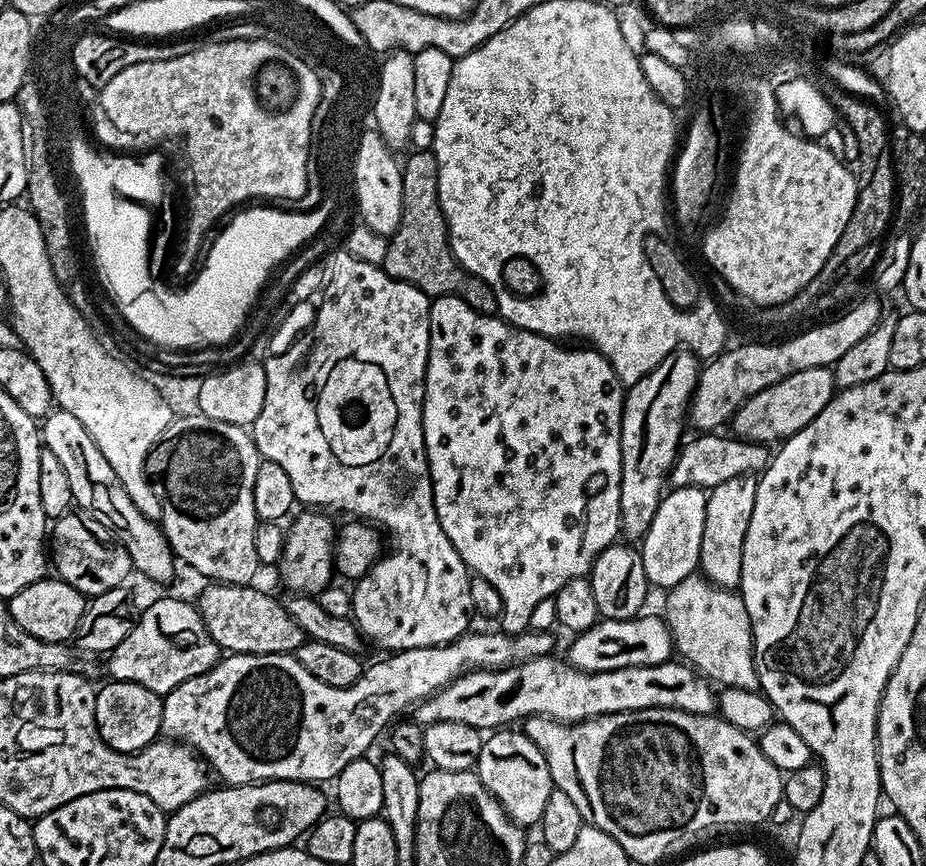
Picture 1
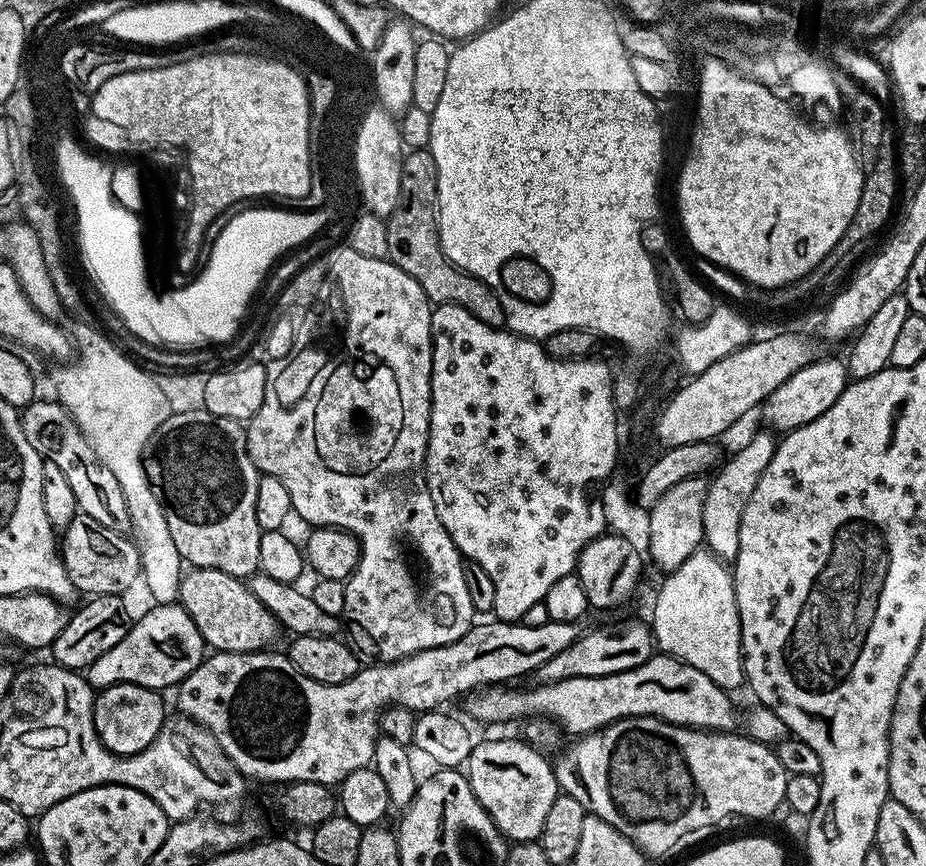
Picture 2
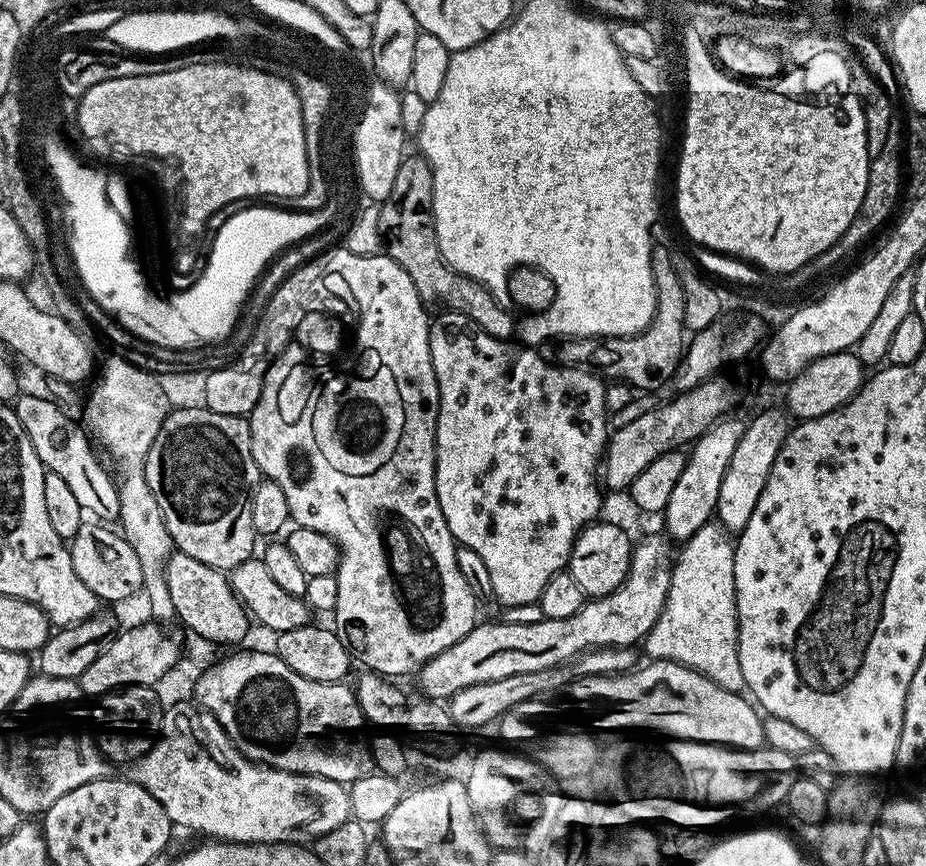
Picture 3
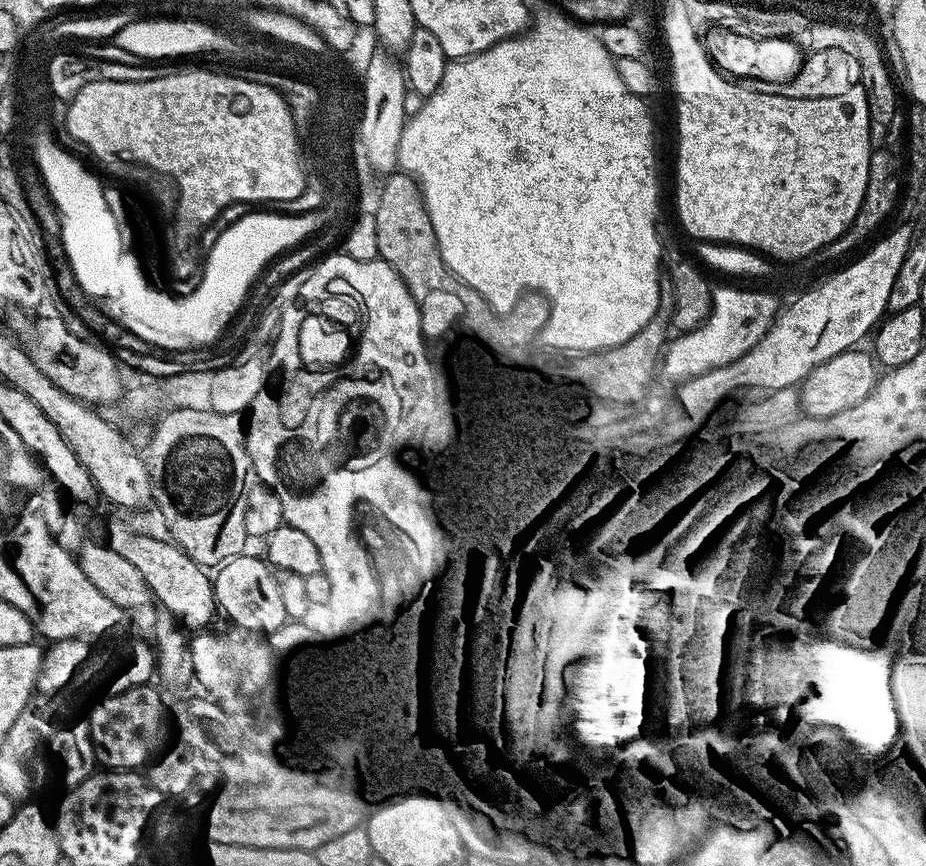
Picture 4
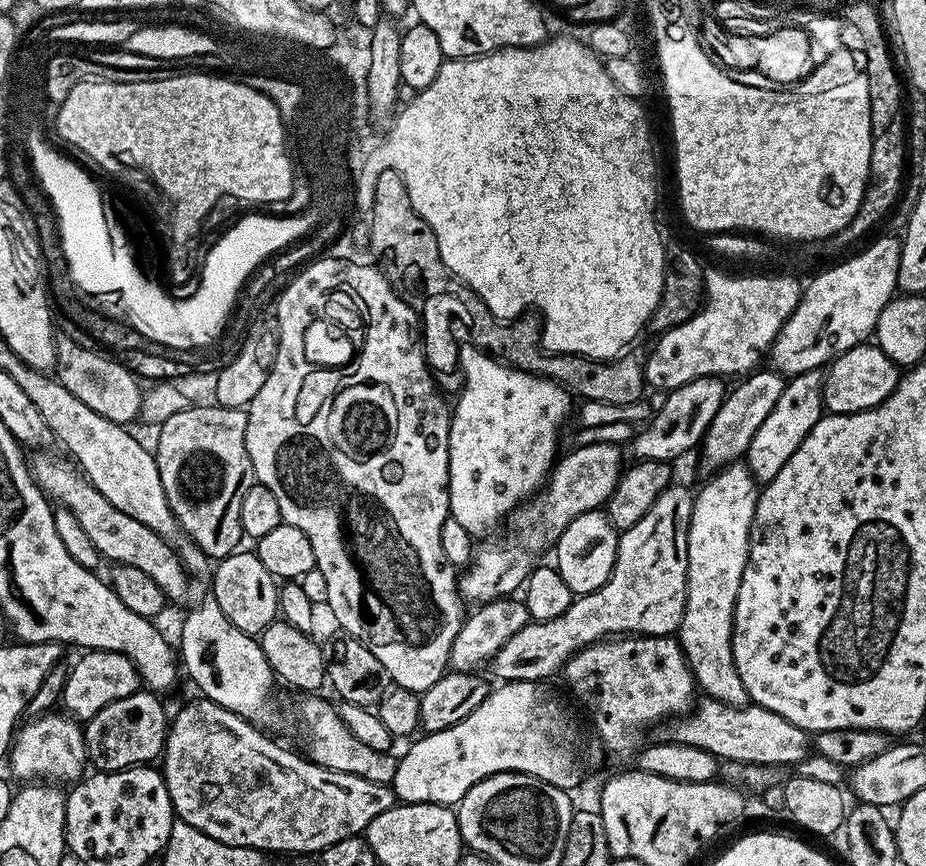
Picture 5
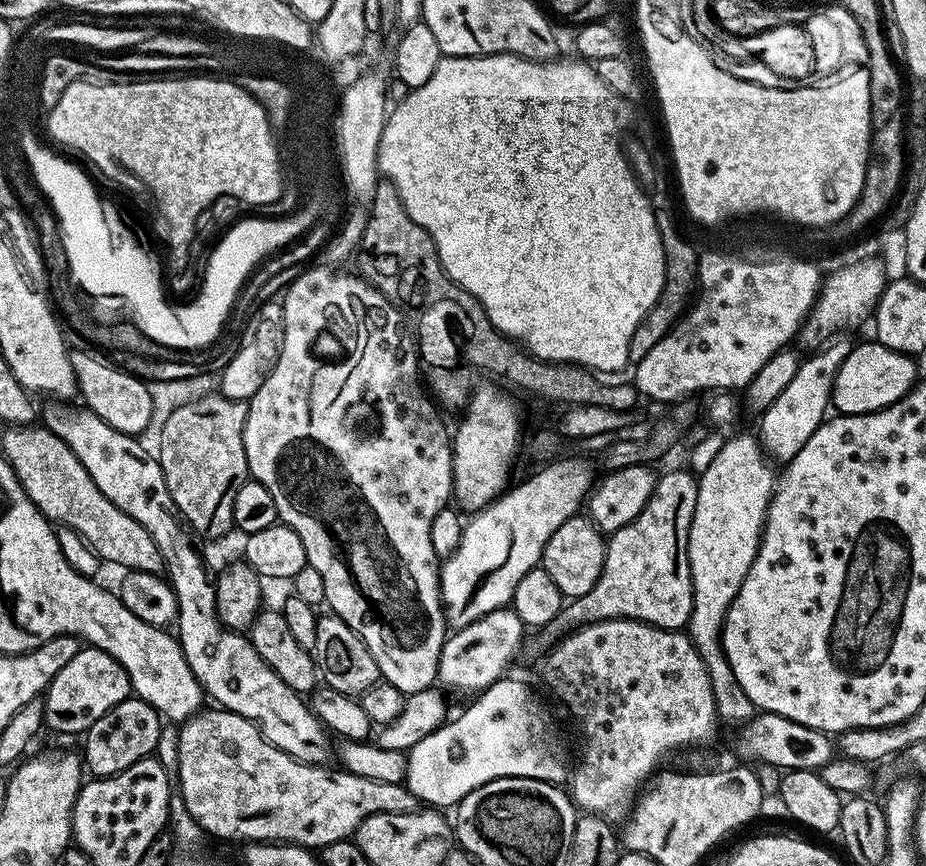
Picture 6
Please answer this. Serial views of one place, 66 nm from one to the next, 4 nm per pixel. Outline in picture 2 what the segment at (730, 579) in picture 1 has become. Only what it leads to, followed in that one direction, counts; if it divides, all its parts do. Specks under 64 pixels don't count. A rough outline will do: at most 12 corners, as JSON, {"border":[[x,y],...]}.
{"border":[[758,433],[708,484],[703,543],[735,561],[744,507],[777,441]]}

